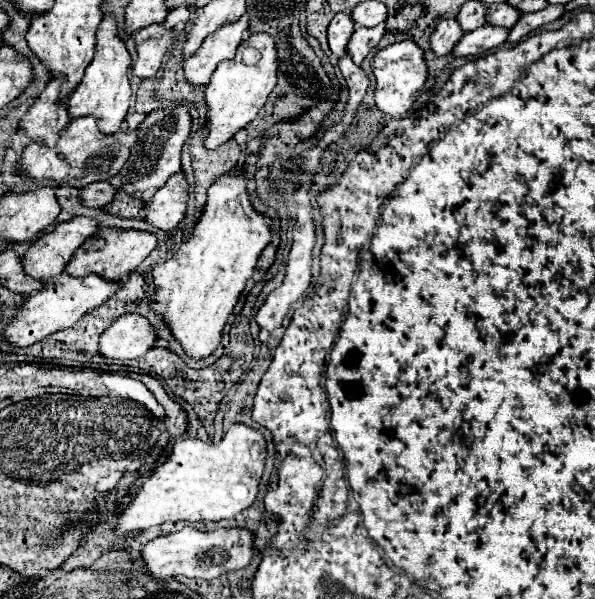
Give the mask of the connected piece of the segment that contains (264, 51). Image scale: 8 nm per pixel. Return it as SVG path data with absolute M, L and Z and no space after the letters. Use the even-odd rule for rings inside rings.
M258 32L252 34L242 46L240 52L236 52L233 60L226 60L224 64L220 64L214 74L210 84L206 86L204 92L204 100L206 100L206 140L204 140L204 148L206 150L216 150L220 144L224 144L226 140L230 140L238 130L242 130L248 122L252 122L258 114L258 110L264 106L266 98L270 96L270 92L276 86L276 44L274 38ZM244 48L254 48L258 50L260 58L254 64L246 64L242 60L242 50Z

